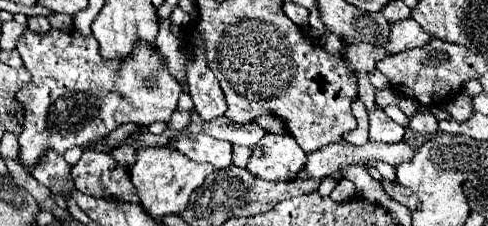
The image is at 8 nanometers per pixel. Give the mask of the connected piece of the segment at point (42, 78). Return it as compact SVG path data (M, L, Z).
M51 29L47 35L35 35L31 31L25 31L25 37L17 41L17 51L31 73L31 83L17 93L17 99L25 107L23 133L19 135L19 163L27 171L31 171L47 151L63 155L75 145L89 145L115 131L119 125L129 123L129 119L137 119L137 123L145 125L151 125L155 121L167 123L177 109L181 87L167 73L157 51L153 51L153 55L145 55L145 51L141 51L141 55L137 55L137 59L133 59L129 67L125 67L125 63L105 63L105 59L101 59L99 55L97 39L81 37L77 31L65 33L57 29Z

